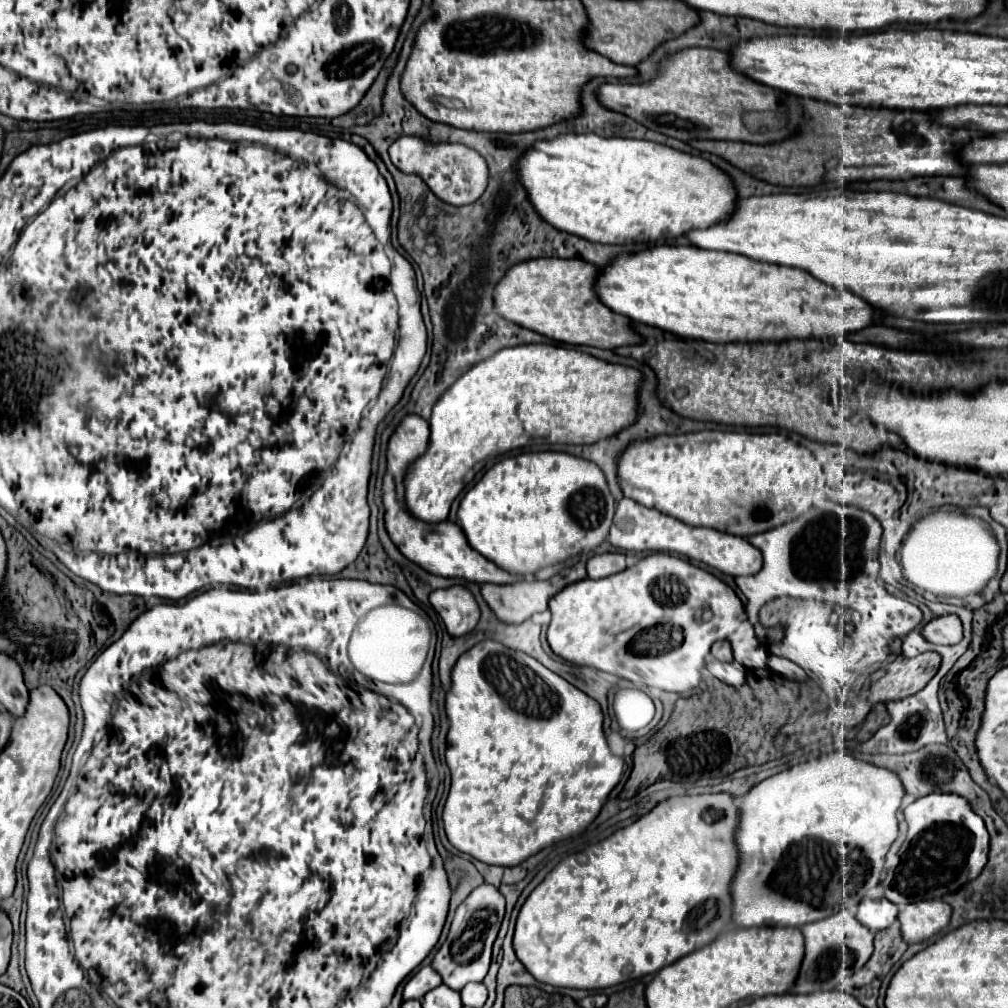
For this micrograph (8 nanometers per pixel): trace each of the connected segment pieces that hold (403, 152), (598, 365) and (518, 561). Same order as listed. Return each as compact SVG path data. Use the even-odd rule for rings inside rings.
M401 137L389 147L389 157L401 169L403 173L417 173L425 179L425 183L431 187L431 191L451 205L467 205L477 201L489 179L487 163L479 153L465 145L451 145L451 143L437 143L429 145L419 137Z
M547 343L519 345L501 349L491 359L477 363L443 397L435 403L431 415L431 441L423 457L419 457L405 475L405 501L409 511L427 523L441 523L449 515L455 497L473 481L489 459L533 443L579 443L589 445L601 437L631 427L637 421L637 391L641 387L641 371L627 365L613 365L577 349L563 349Z
M557 451L521 453L495 463L473 489L461 499L457 519L467 535L469 545L497 567L517 575L533 575L535 571L563 563L571 557L593 551L607 539L613 523L615 499L607 487L603 471L581 457Z

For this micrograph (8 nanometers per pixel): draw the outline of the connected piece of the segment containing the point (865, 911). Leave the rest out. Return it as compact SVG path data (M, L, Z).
M865 897L857 911L857 921L861 921L873 933L879 929L887 929L889 925L895 923L895 919L897 919L897 905L887 901L885 897L881 899Z

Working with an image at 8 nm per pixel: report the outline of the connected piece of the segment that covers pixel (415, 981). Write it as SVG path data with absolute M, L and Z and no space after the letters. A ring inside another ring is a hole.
M421 967L405 985L403 989L403 999L421 999L427 991L439 987L443 983L443 979L439 977L439 973L435 973L435 969L429 967Z

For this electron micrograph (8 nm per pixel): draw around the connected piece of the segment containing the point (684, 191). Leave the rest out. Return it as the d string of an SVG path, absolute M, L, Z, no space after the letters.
M585 133L585 135L559 135L551 141L537 141L533 145L533 149L529 149L517 163L517 173L519 173L519 181L523 183L523 187L529 193L529 199L533 203L533 207L539 211L539 215L551 223L553 227L567 231L571 235L583 237L587 241L593 243L611 243L611 245L625 245L625 243L651 243L651 241L659 241L665 239L667 233L669 237L681 237L683 233L687 233L687 229L707 229L707 225L717 225L719 221L727 221L727 213L731 213L731 209L735 209L735 201L737 201L737 189L733 185L733 179L721 171L719 167L715 167L711 161L697 157L697 155L689 155L677 149L671 149L667 145L659 145L659 143L651 143L651 141L643 141L643 139L619 139L619 137L599 137L595 133Z

